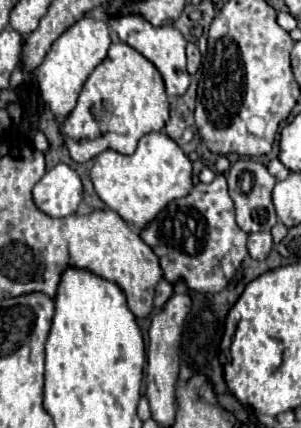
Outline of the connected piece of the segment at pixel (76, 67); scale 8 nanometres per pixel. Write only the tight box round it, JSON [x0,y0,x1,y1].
[37,16,111,122]

